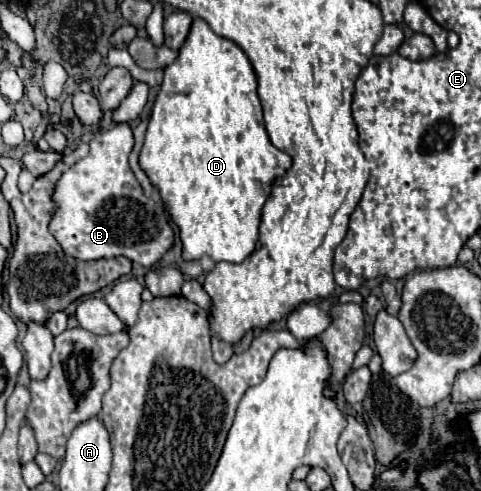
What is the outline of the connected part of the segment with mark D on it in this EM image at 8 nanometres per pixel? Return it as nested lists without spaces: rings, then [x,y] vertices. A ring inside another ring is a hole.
[[[193,18],[185,44],[179,48],[175,62],[163,72],[163,84],[153,104],[139,164],[159,188],[173,222],[179,226],[185,260],[207,254],[215,262],[225,260],[237,264],[253,252],[261,208],[273,180],[291,166],[291,156],[275,148],[267,136],[263,108],[257,96],[257,74],[247,54],[233,40],[217,36],[203,18]]]

